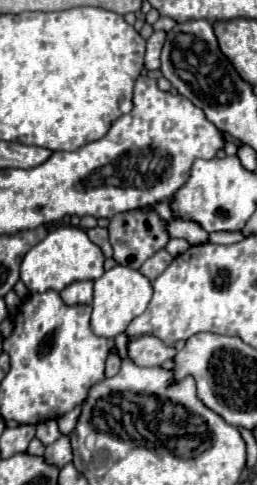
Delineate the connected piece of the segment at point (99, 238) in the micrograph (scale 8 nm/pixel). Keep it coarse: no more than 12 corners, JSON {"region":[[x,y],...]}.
{"region":[[91,228],[87,234],[103,250],[105,258],[113,256],[105,228]]}

